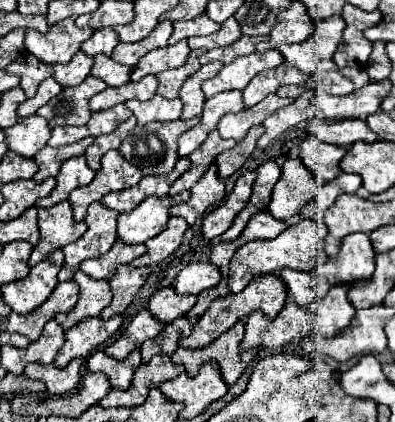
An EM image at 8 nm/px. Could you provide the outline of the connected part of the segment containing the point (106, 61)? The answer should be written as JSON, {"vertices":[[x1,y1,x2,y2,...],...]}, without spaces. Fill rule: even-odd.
{"vertices":[[96,55,94,57,94,67,92,67,90,75,102,79,110,87,120,87,126,81,130,81,130,71,132,71,130,67,118,65,116,61,112,61,106,55]]}

